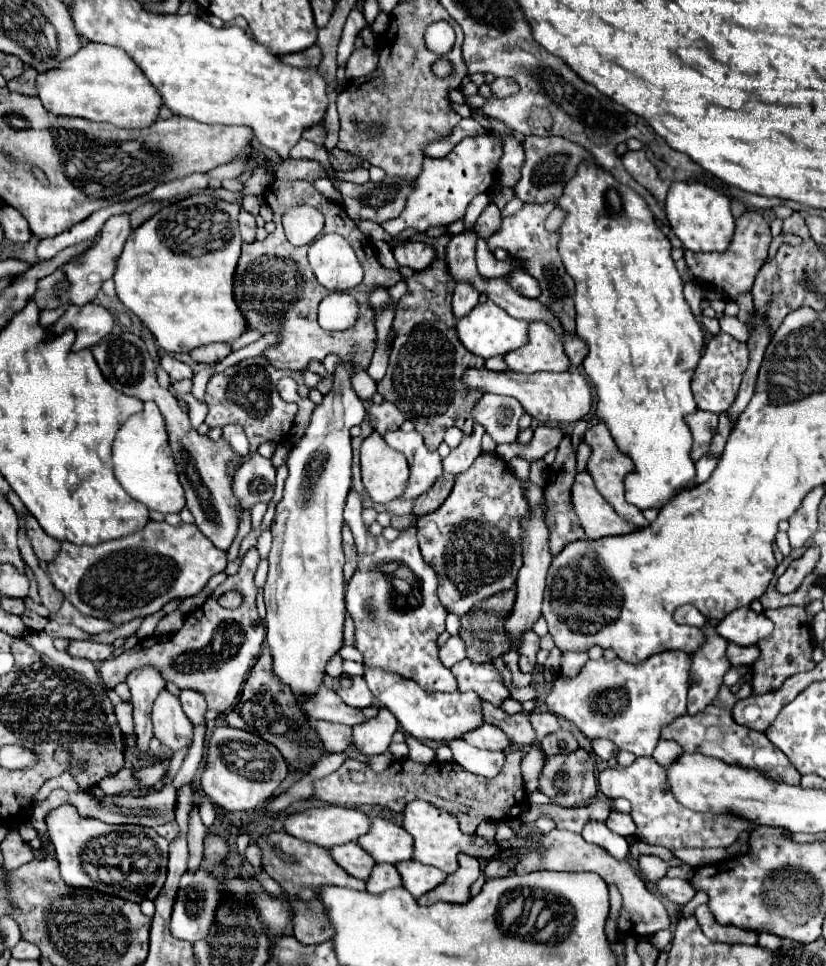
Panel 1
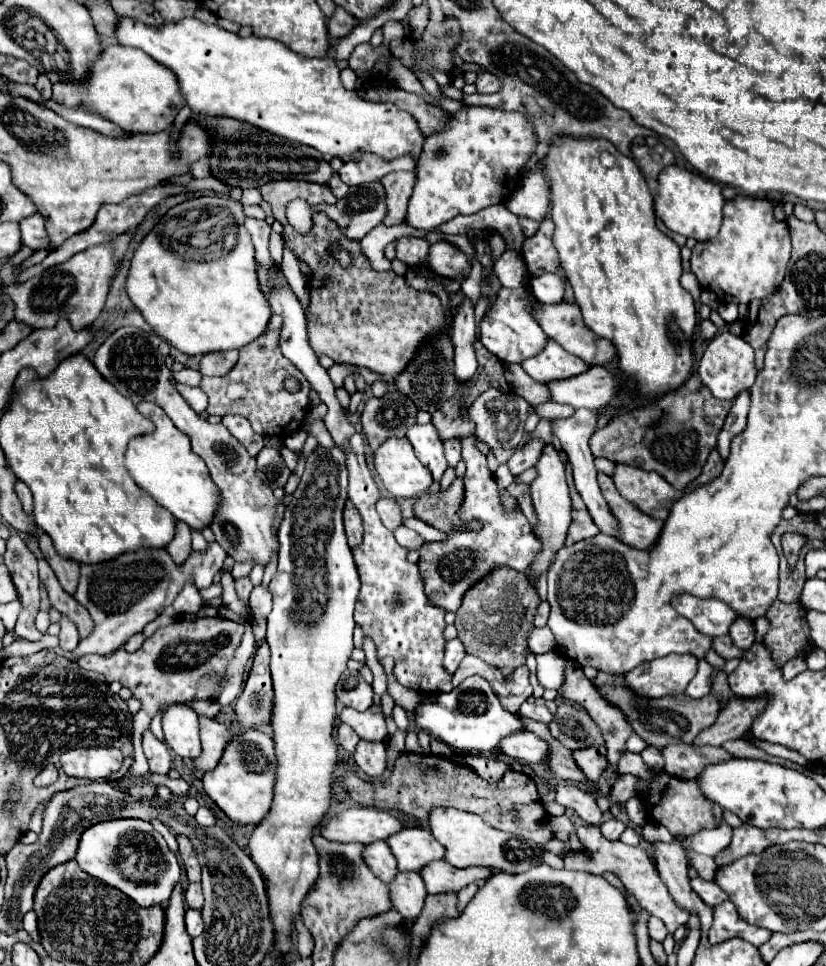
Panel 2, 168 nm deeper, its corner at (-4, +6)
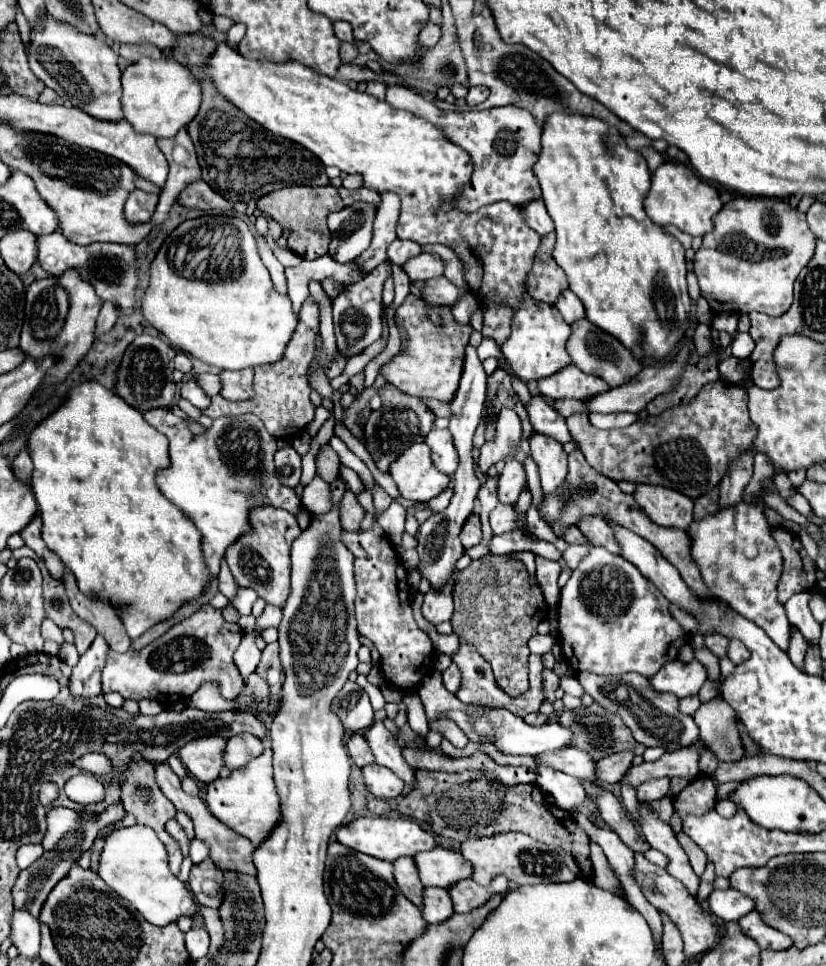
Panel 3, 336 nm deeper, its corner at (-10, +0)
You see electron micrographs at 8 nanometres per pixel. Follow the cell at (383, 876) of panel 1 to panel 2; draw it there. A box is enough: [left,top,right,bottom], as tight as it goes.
[389,872,427,920]

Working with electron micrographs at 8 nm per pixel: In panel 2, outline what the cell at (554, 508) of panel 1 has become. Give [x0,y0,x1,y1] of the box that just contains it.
[567,468,599,544]

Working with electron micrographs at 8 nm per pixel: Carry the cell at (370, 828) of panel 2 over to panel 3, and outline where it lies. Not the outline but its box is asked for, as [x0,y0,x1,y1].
[335,816,435,862]

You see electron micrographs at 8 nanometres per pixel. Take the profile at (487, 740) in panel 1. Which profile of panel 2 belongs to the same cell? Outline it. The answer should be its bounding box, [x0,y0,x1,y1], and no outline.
[499,732,549,764]

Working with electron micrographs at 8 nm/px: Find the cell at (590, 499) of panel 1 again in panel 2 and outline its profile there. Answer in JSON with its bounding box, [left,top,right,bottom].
[597,472,663,550]

